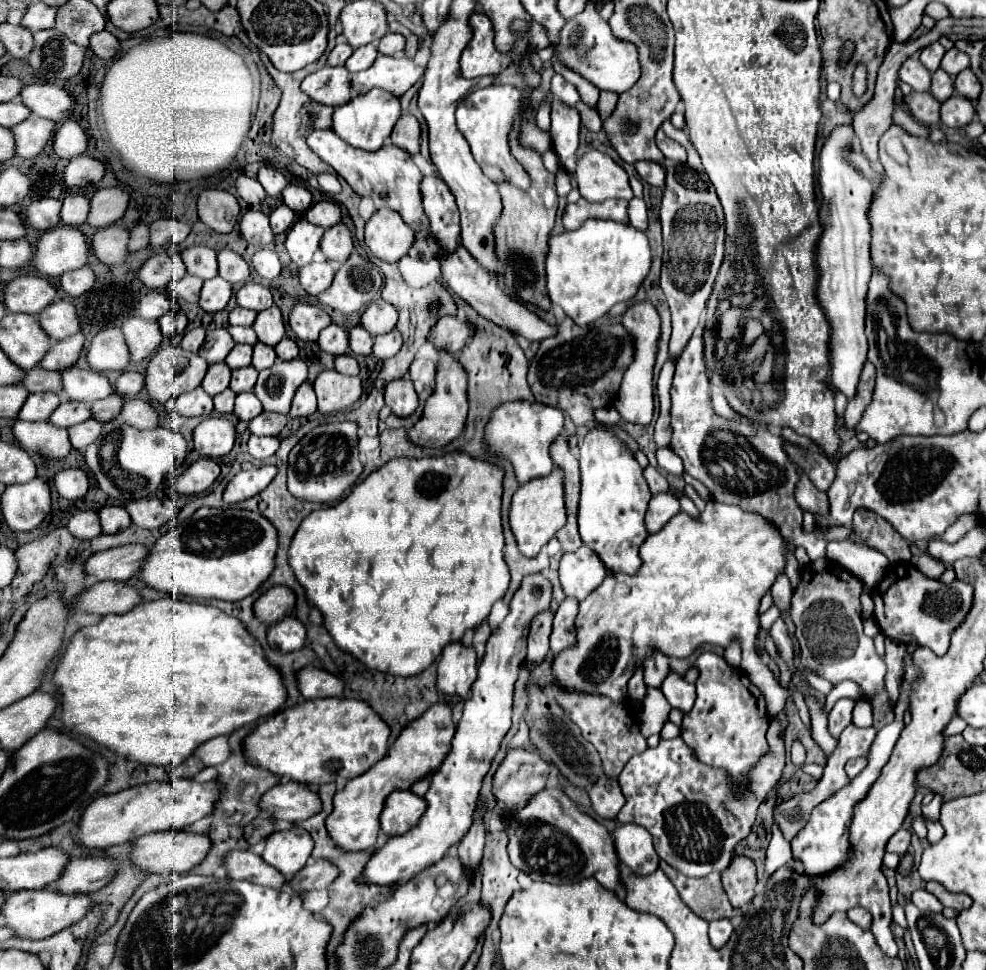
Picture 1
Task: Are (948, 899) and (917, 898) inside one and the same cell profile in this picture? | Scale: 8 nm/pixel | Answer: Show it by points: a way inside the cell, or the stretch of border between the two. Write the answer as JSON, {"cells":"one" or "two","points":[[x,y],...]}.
{"cells":"two","points":[[924,890],[930,892],[931,894],[934,894],[937,897],[937,900],[939,900],[939,902],[941,902],[941,904],[944,907]]}

